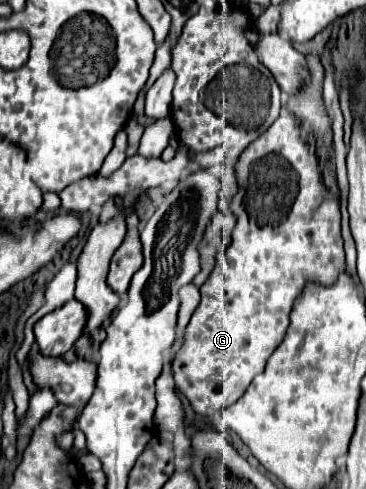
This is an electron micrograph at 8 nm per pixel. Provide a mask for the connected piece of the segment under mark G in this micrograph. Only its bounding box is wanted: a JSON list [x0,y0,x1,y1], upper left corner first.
[171,115,345,415]

